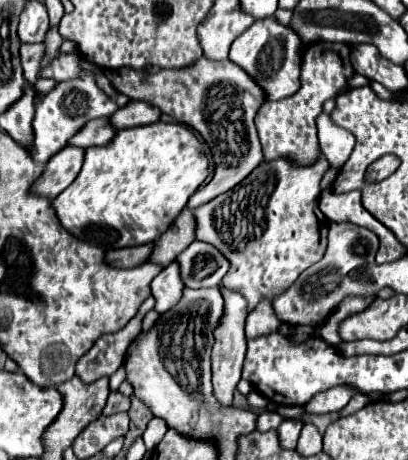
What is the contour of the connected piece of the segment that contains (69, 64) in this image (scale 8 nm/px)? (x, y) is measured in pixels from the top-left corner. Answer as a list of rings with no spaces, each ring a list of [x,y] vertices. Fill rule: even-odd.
[[[61,53],[61,55],[57,55],[57,61],[53,61],[53,65],[49,65],[49,69],[45,69],[45,73],[41,73],[41,77],[55,79],[55,81],[67,81],[67,79],[79,77],[79,73],[81,73],[79,57]]]

